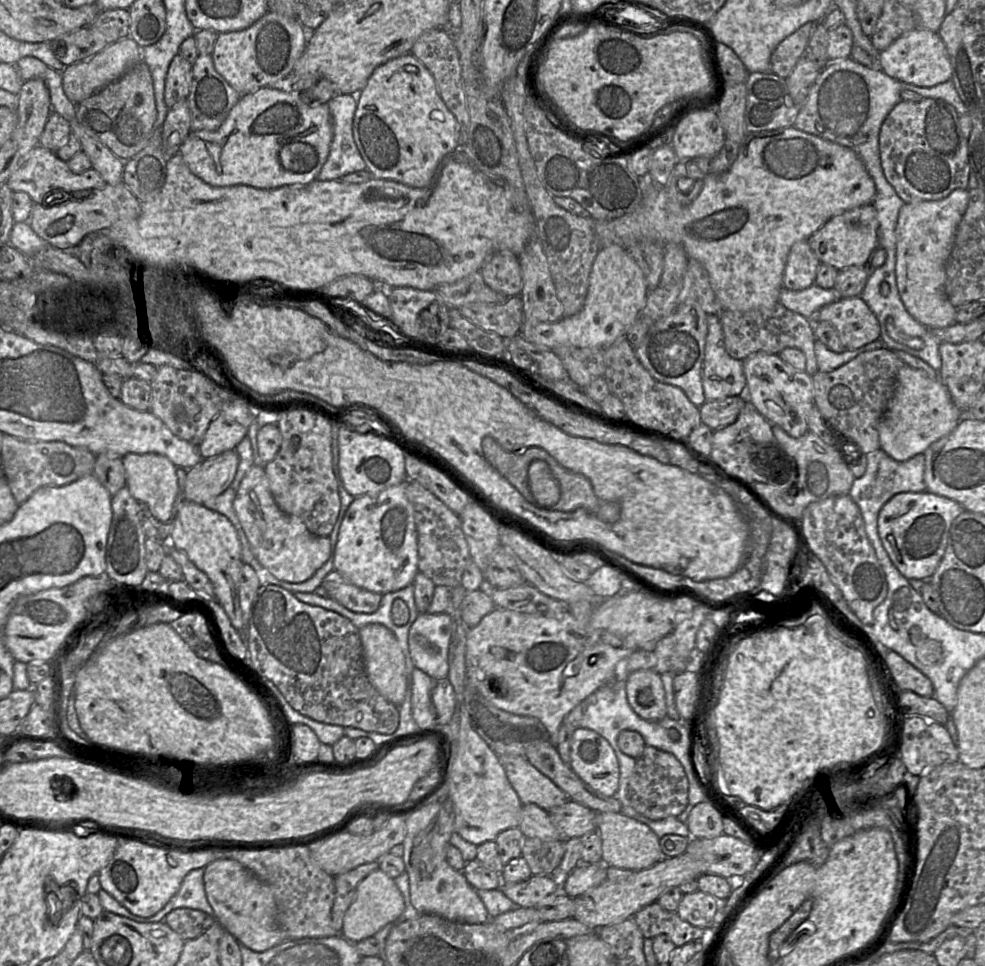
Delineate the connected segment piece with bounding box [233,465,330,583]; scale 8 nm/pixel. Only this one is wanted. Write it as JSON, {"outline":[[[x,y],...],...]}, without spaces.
{"outline":[[[253,465],[242,479],[233,508],[259,563],[275,578],[288,583],[310,579],[330,556],[329,537],[311,534],[297,516],[280,510],[272,497],[264,465]]]}

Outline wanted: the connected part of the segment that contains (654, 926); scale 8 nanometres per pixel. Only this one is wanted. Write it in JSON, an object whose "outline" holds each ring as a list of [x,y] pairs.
{"outline":[[[657,902],[639,910],[634,914],[633,919],[645,939],[653,939],[660,934],[666,934],[676,947],[690,941],[703,940],[709,931],[682,920],[676,912],[663,909]]]}

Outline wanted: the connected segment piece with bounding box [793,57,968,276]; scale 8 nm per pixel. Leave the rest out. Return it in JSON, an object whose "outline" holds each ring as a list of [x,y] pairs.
{"outline":[[[849,57],[831,61],[821,70],[793,125],[801,131],[850,148],[863,161],[876,188],[872,205],[877,212],[879,223],[878,247],[886,251],[883,268],[885,273],[893,276],[895,276],[894,259],[896,259],[895,228],[899,211],[905,203],[883,173],[879,152],[879,132],[887,115],[902,101],[900,93],[903,89],[916,92],[923,98],[943,100],[955,108],[958,116],[968,114],[967,107],[960,98],[952,79],[934,87],[902,84],[886,75],[877,65],[864,66]]]}

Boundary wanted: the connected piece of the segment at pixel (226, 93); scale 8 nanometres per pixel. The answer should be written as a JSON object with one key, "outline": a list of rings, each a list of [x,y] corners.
{"outline":[[[199,55],[192,64],[187,102],[191,114],[191,131],[217,130],[241,96],[215,69],[211,55]]]}

